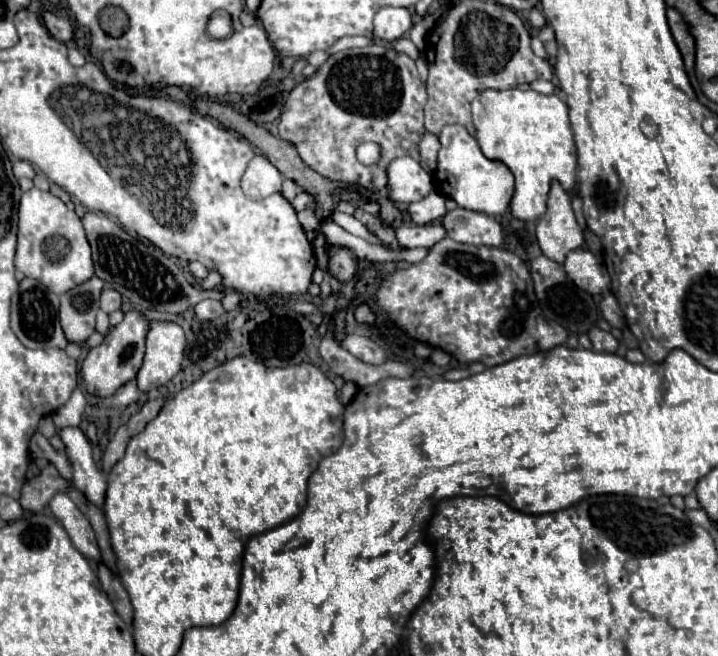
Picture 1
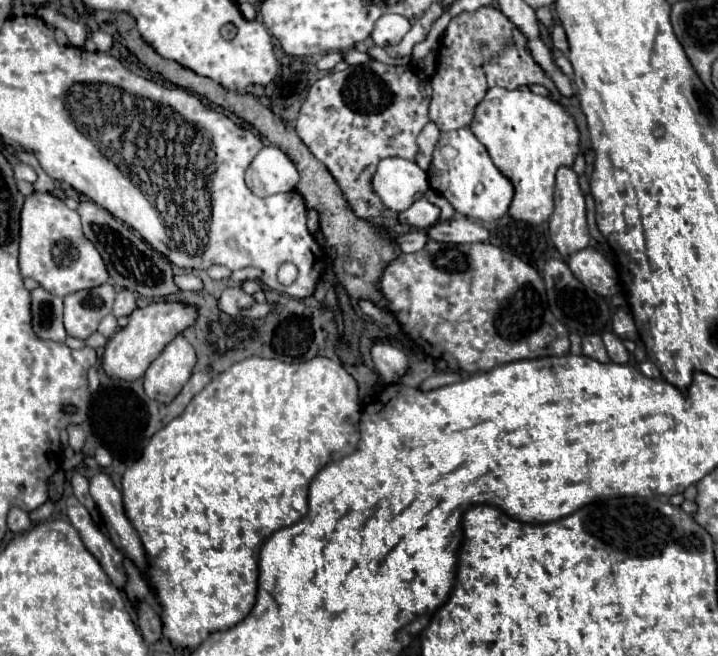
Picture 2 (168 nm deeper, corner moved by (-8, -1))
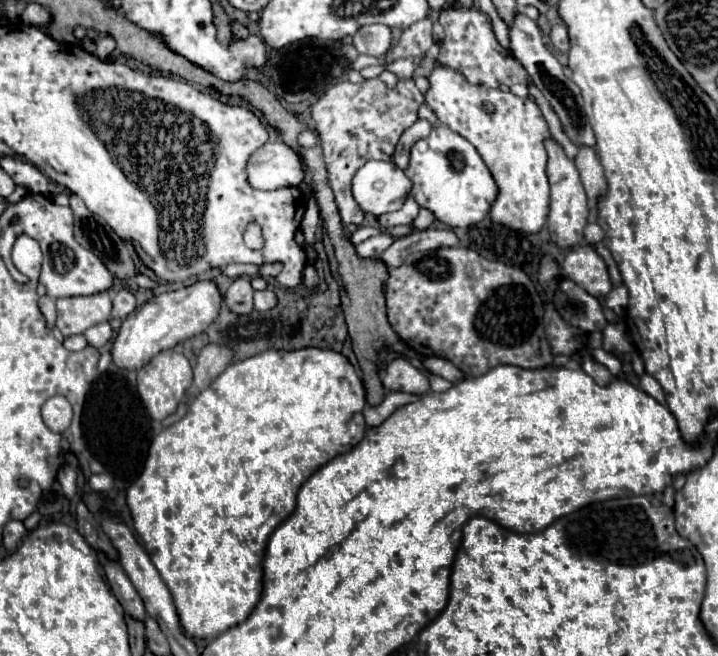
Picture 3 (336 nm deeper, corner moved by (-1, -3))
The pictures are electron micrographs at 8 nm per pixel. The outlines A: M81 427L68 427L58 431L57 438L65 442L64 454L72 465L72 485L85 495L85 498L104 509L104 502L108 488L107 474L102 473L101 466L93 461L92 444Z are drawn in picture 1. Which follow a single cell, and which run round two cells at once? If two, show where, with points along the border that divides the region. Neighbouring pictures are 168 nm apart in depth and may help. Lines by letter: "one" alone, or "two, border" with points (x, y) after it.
A: one

